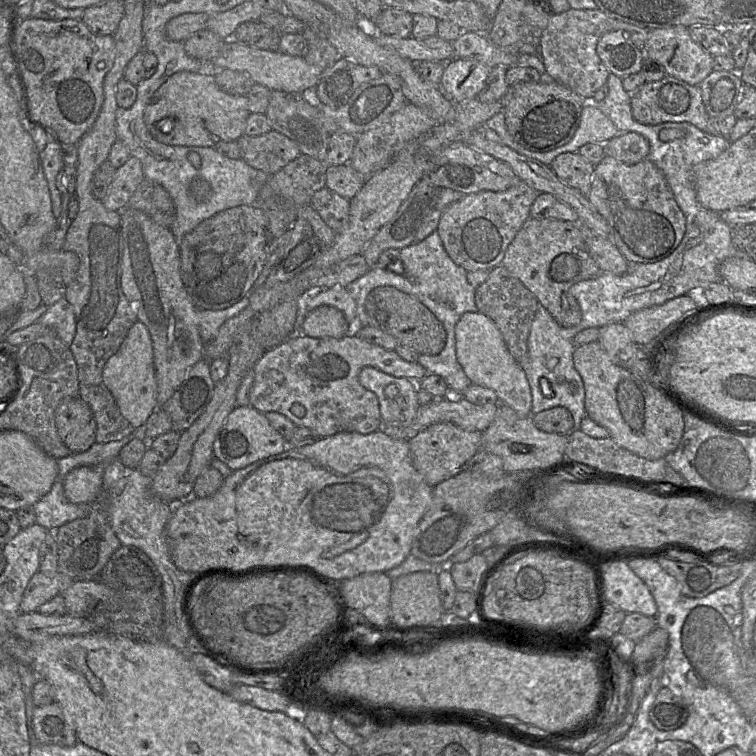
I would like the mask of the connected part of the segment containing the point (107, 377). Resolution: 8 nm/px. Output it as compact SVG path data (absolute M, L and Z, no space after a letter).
M137 321L129 329L119 350L106 362L102 378L113 395L121 414L134 427L146 424L151 413L157 408L157 381L153 358L153 344L147 327Z

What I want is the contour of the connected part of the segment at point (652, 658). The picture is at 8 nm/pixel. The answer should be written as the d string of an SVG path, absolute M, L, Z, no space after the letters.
M660 627L636 642L629 667L632 678L648 672L655 664L663 663L668 646L668 632Z

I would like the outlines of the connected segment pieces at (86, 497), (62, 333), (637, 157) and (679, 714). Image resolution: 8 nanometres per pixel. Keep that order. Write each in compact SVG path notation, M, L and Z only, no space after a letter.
M106 465L81 466L70 471L63 480L66 499L74 504L94 502L101 494Z
M64 297L49 307L38 322L51 328L66 346L70 346L76 333L75 313Z
M623 132L603 145L604 154L625 164L636 164L647 159L649 142L636 132Z
M664 685L649 710L651 722L660 730L671 731L681 727L687 716L688 711L683 700Z

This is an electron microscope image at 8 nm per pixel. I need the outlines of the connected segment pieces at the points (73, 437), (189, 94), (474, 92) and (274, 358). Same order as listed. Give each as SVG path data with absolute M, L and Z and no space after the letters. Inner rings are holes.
M78 396L65 398L55 409L58 435L72 453L87 451L96 441L96 421L90 407Z
M206 69L202 72L190 72L190 71L181 71L170 76L153 94L150 98L145 110L144 110L144 122L146 124L147 129L149 130L152 137L160 143L171 145L171 146L196 146L196 147L217 147L220 143L227 143L236 141L242 135L245 135L246 121L248 116L250 115L250 111L248 108L248 98L247 95L233 95L224 92L221 90L215 82L214 77L214 69ZM162 118L174 118L174 128L170 133L163 133L159 127L158 123Z
M453 58L445 63L440 81L442 91L454 102L476 98L484 88L490 68L466 58Z
M295 333L282 344L267 351L254 365L255 378L249 396L250 405L262 413L280 413L297 427L309 428L323 438L339 433L370 434L382 429L382 418L377 396L365 389L358 379L359 372L367 366L394 377L407 378L416 384L427 374L418 362L408 362L394 350L369 343L356 335L313 338Z

